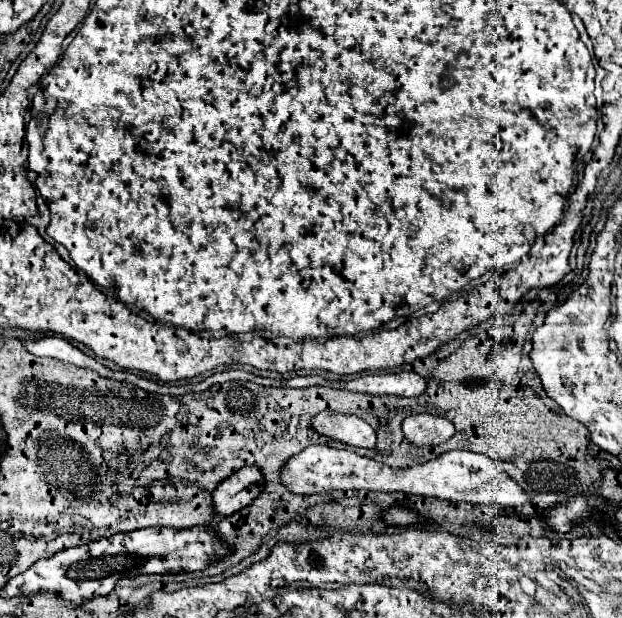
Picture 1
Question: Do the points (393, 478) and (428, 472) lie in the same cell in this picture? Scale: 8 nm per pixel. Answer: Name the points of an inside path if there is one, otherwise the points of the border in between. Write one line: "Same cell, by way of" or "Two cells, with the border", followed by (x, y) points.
Same cell, by way of (410, 477)

